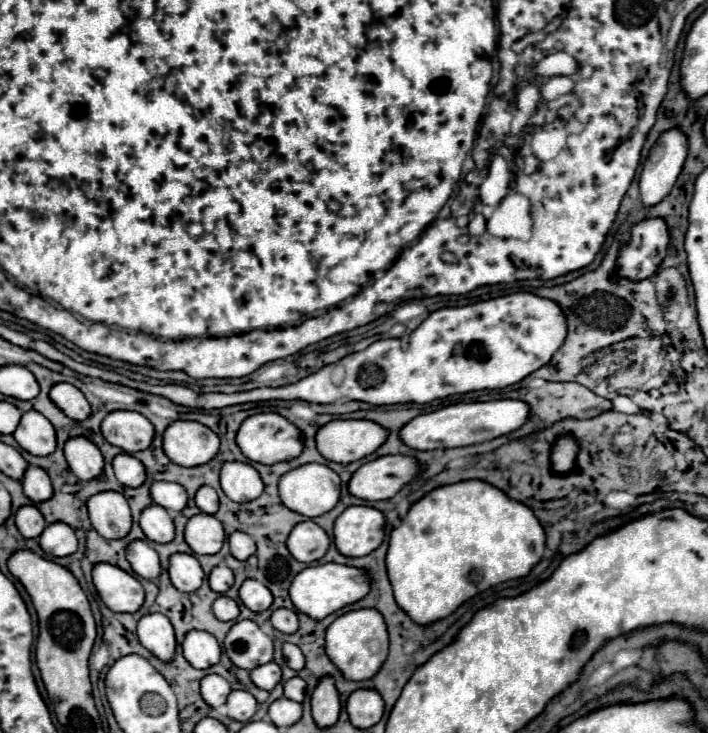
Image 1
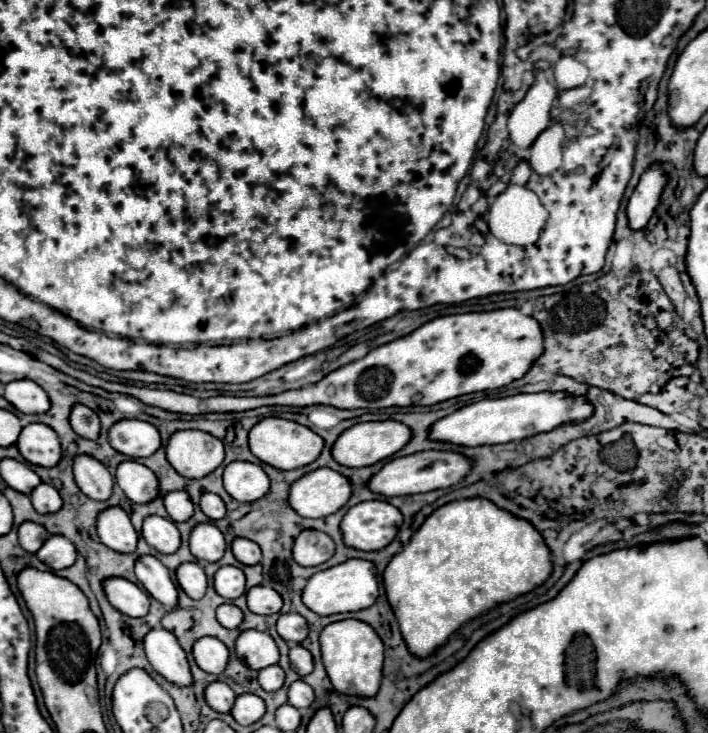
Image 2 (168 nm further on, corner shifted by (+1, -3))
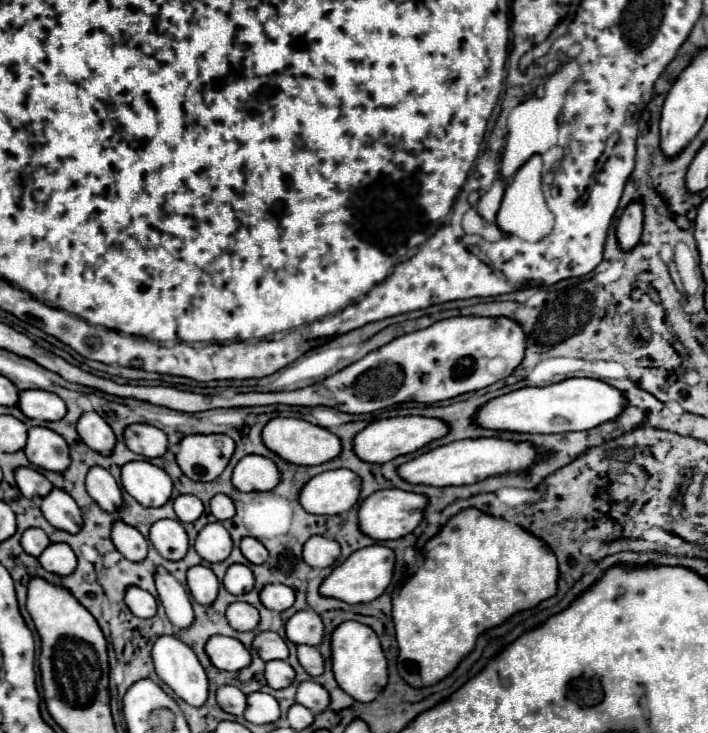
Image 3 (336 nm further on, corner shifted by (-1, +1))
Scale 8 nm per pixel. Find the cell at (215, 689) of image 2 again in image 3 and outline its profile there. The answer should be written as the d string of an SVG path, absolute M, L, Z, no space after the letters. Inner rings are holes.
M219 686L217 692L215 692L215 698L217 698L217 704L225 712L235 714L235 716L243 714L243 710L247 706L247 702L245 702L247 696L239 688L235 688L235 686Z

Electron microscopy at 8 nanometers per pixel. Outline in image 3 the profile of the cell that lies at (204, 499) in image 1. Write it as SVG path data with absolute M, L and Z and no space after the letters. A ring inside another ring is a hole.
M215 494L211 498L211 514L221 522L221 520L227 520L227 518L233 518L235 516L235 506L231 502L229 496L225 494Z

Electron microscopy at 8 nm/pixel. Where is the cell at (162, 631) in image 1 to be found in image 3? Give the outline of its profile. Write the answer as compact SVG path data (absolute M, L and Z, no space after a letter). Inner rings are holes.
M159 636L153 644L157 676L191 706L207 700L207 676L195 652L177 636Z

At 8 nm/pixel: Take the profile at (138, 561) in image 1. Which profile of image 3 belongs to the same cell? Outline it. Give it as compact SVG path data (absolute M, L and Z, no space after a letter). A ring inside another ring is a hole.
M165 570L155 572L155 586L157 586L159 600L165 606L165 612L173 622L173 626L177 630L187 628L187 624L191 624L193 620L193 608L185 588Z

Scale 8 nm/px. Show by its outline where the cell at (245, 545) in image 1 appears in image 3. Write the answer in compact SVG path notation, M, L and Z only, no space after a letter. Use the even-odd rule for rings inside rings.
M243 538L241 540L241 552L253 564L263 564L267 560L267 556L269 556L267 548L255 538Z

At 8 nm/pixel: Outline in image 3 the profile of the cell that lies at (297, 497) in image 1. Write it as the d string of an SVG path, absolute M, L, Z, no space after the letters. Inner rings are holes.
M327 470L313 476L299 494L301 506L311 514L341 514L347 512L359 498L361 478L347 470Z

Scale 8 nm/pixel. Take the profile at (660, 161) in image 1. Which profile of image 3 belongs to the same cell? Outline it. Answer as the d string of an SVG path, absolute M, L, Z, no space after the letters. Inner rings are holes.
M635 200L623 210L617 226L617 238L621 248L631 250L639 242L641 232L643 232L643 202Z

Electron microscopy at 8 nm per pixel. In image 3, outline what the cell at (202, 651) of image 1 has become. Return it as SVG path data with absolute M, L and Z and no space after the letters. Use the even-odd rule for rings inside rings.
M213 636L205 644L205 652L211 660L211 664L219 670L229 670L237 672L251 664L251 654L249 650L235 638L229 636Z

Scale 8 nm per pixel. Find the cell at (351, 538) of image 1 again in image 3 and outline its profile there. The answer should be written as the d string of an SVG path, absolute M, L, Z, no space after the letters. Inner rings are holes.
M379 490L365 498L359 506L359 530L373 540L397 540L415 530L415 526L423 518L423 508L427 506L427 498L413 492L403 490Z

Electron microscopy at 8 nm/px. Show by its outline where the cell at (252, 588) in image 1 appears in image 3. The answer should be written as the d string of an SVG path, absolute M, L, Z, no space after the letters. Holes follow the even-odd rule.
M267 584L263 586L259 598L265 608L281 612L281 610L287 610L295 602L295 592L283 584Z

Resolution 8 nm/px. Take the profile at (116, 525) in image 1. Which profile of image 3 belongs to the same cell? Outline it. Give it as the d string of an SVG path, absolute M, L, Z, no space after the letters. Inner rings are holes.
M123 520L113 522L111 540L113 540L115 548L117 548L127 560L141 562L141 560L147 556L147 540L145 540L145 536L143 536L137 528L125 524Z

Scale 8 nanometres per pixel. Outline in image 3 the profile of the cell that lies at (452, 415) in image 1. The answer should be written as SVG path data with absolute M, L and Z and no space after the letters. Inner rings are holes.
M567 378L543 388L519 388L489 400L473 414L473 424L487 430L507 430L519 434L553 434L569 430L589 430L619 416L625 398L613 386L591 378Z

